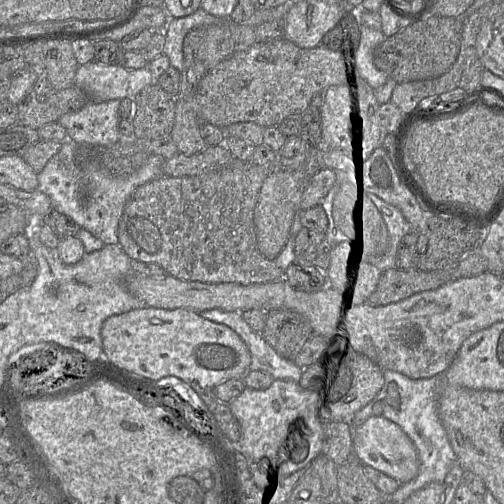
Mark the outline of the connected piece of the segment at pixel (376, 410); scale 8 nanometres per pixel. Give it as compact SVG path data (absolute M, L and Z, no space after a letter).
M388 369L383 370L383 375L383 387L373 399L373 415L383 415L398 424L413 442L419 458L418 475L411 481L402 483L390 496L384 496L394 502L403 502L431 482L444 483L447 472L457 458L438 416L439 382L443 382L443 374L412 379Z

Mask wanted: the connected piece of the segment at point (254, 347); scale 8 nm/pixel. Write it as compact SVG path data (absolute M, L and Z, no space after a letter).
M210 309L199 312L199 315L206 320L226 325L239 335L251 355L250 370L266 372L274 380L299 382L303 369L294 361L279 356L260 333L251 329L242 317L242 313Z

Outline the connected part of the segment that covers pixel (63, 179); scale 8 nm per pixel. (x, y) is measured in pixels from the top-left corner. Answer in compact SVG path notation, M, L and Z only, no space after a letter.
M66 139L61 148L37 174L37 190L46 194L55 210L69 216L80 228L100 239L104 245L118 244L117 230L126 202L133 191L146 182L165 176L165 158L147 155L145 162L127 176L112 176L105 171L82 171L75 165L78 143Z

